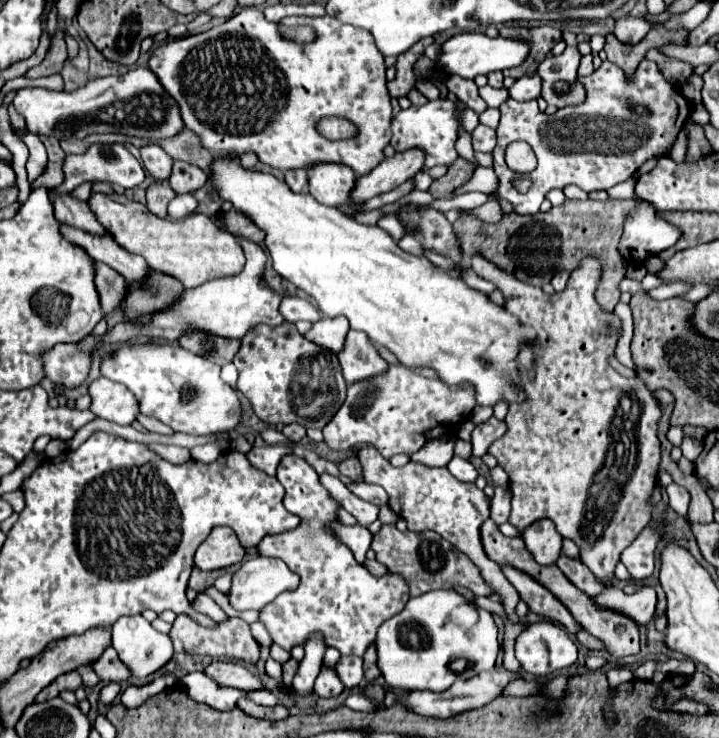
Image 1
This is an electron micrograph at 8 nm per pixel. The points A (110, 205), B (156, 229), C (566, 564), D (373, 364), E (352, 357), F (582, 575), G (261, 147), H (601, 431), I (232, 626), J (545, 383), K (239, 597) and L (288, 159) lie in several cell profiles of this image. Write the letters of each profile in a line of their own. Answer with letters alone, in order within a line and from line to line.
A B
C F
D E
G L
H J
I
K

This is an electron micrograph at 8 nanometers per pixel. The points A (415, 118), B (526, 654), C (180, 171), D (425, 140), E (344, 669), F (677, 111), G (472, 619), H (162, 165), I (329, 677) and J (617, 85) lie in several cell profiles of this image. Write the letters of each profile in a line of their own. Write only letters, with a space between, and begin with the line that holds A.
A D
B
C
E
F J
G
H
I

